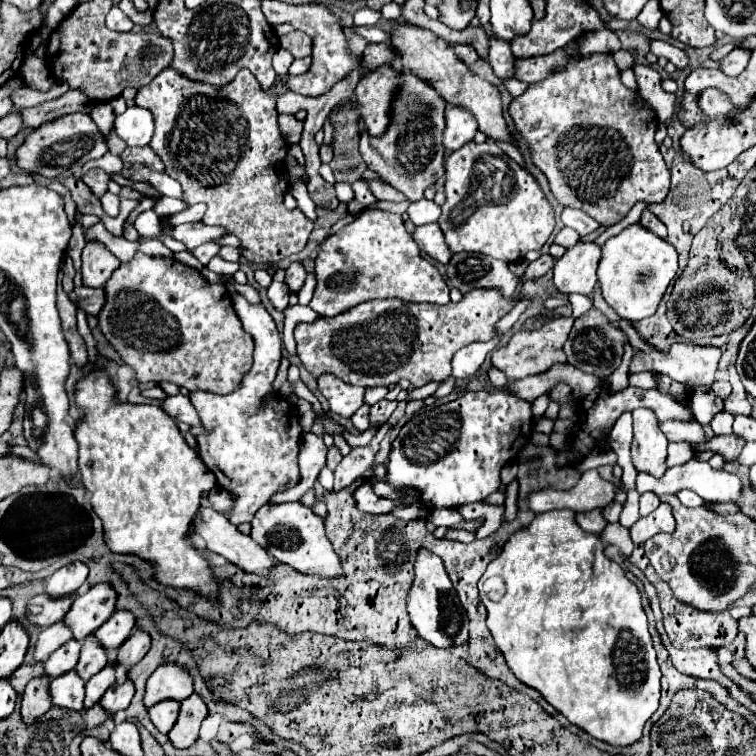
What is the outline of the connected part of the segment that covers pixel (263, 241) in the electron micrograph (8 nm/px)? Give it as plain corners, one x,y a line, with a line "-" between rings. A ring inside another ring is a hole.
169,67
159,77
155,77
149,85
141,87
137,91
135,103
139,107
147,107
153,113
155,121
155,133
151,139
151,149
163,159
165,173
181,183
185,189
185,201
187,203
207,203
207,213
203,223
223,225
229,233
237,235
241,241
241,257
245,257
249,263
269,263
279,261
291,253
297,253
305,247
309,233
313,231
315,223
303,215
301,209
289,211
283,205
283,195
289,191
289,177
285,167
285,157
289,151
289,145
281,137
279,125
277,125
277,97
287,93
289,87
281,81
281,77
275,79
275,83
265,91
257,77
249,69
241,69
237,77
223,85
215,87
209,83
191,81
189,77
179,77
179,73

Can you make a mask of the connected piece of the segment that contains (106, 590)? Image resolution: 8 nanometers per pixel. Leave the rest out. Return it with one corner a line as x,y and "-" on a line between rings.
97,583
89,591
75,599
69,613
65,615
67,625
73,631
75,639
85,639
91,631
99,629
105,623
117,603
117,591
109,583

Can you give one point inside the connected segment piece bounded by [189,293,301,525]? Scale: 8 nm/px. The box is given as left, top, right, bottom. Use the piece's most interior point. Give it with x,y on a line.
252,450

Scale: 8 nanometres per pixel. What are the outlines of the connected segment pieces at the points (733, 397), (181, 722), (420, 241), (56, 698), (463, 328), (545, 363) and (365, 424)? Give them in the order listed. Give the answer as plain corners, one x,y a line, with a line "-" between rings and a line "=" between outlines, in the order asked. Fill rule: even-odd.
734,362
728,367
728,380
733,385
733,391
731,395
725,399
725,411
737,415
737,413
745,413
749,415
751,413
751,405
747,403
747,393
745,393
745,387
741,385
739,377
737,377
737,370
734,367
=
193,693
185,701
181,701
179,717
177,717
173,729
167,733
171,743
181,749
193,745
199,737
199,727
201,727
201,721
205,715
207,715
207,705
199,693
=
437,223
415,227
415,231
413,231
413,241
419,245
421,251
425,251
427,255
431,255
435,261
447,265
447,261
449,261
449,257
451,257
451,251
449,251
449,247
445,245
443,233
441,233
441,229
439,229
=
71,669
69,673
63,673
61,677
55,677
51,681
51,695
53,703
57,707
67,707
73,711
83,709
83,699
85,699
85,681
81,675
=
471,289
463,293
463,299
447,305
433,305
433,303
405,303
397,299
381,299
381,301
367,301
357,305
341,315
335,317
319,317
313,323
299,323
295,327
295,341
297,341
297,357
301,359
303,367
313,375
333,373
335,377
343,379
351,385
361,387
375,387
375,385
393,385
401,379
407,379
413,387
423,387
429,381
443,381
451,375
451,357
461,347
473,341
489,341
495,335
497,321
507,315
521,299
503,297
497,289
=
559,317
551,323
545,323
541,329
531,329
531,331
523,329
523,331
513,333
513,337
509,339
507,345
493,351
493,357
491,357
493,367
501,369
509,377
509,381
515,381
515,379
527,377
527,375
543,373
555,363
565,363
563,345
571,333
571,327
573,327
573,317
=
363,405
363,407
359,407
357,409
357,413
351,417
351,421
353,421
353,425
359,429
359,431
365,431
365,429
369,429
369,405

